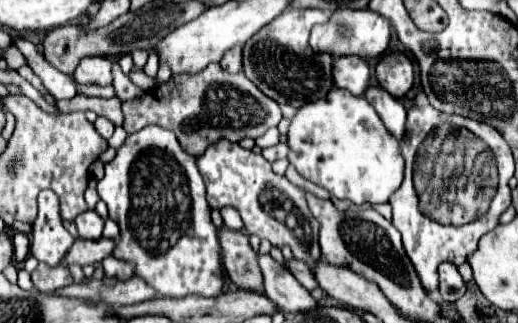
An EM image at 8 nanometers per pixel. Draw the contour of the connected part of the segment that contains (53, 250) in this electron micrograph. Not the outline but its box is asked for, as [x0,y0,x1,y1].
[30,190,74,266]

